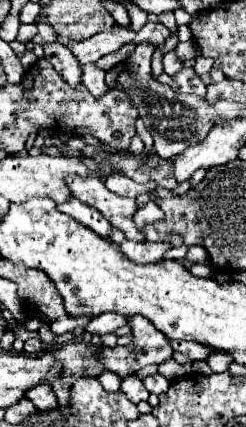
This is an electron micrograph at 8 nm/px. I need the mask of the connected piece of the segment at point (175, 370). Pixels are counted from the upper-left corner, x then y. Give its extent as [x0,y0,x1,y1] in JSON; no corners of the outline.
[158,359,191,381]

